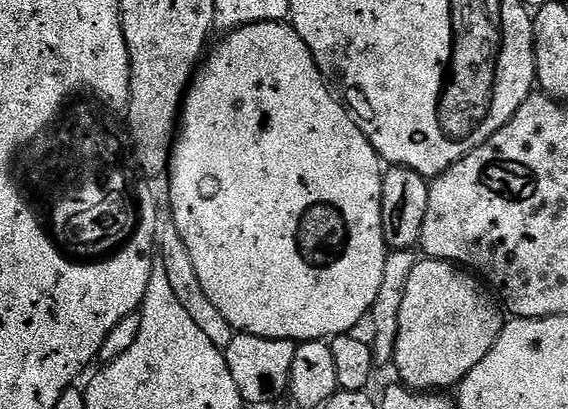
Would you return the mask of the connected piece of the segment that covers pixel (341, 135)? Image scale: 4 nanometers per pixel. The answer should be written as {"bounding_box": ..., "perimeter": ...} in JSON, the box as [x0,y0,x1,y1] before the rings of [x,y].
{"bounding_box":[166,20,390,342],"perimeter":[[[275,20],[243,24],[241,28],[231,29],[225,36],[228,37],[213,52],[211,49],[199,65],[182,101],[178,113],[178,131],[172,142],[166,173],[172,221],[182,242],[186,242],[190,262],[194,262],[194,274],[198,274],[198,282],[202,282],[206,298],[214,302],[218,314],[222,314],[222,318],[226,318],[226,322],[230,322],[237,333],[297,342],[327,341],[333,336],[351,333],[359,326],[360,319],[363,316],[365,319],[371,313],[374,298],[378,298],[378,290],[382,290],[382,273],[386,270],[386,258],[390,251],[382,234],[382,182],[385,169],[380,155],[356,125],[356,117],[337,97],[337,101],[332,97],[328,89],[329,81],[317,66],[314,54],[310,54],[310,46],[302,42],[291,23]]]}

